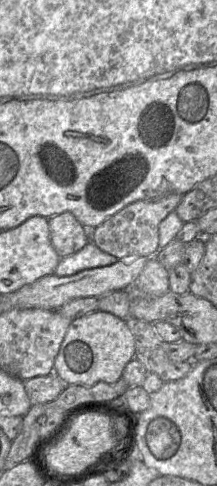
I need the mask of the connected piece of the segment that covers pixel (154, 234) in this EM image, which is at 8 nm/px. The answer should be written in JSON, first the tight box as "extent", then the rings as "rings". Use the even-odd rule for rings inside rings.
{"extent":[91,194,183,257],"rings":[[[175,194],[158,201],[132,203],[106,219],[91,232],[91,241],[102,251],[117,257],[155,257],[159,250],[159,225],[175,211],[183,195]]]}

